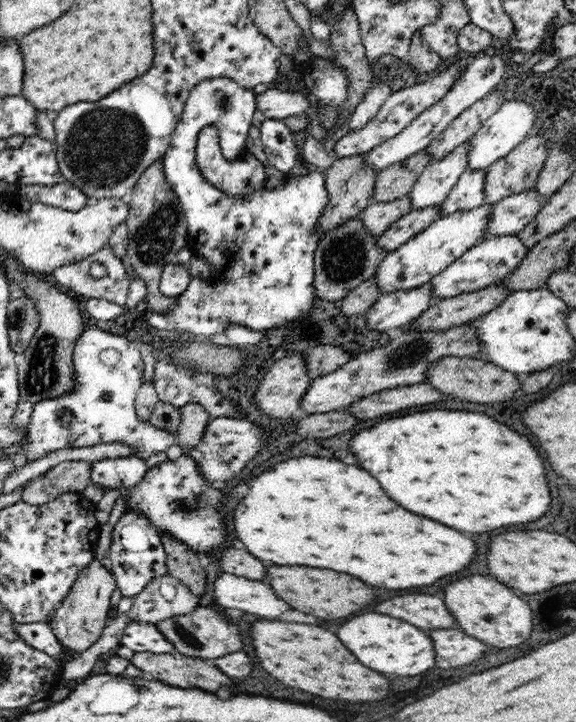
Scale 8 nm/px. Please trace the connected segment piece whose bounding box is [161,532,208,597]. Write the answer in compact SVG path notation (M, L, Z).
M161 532L161 541L166 551L166 571L185 584L196 596L206 590L206 572L200 566L196 552L181 540L167 532Z

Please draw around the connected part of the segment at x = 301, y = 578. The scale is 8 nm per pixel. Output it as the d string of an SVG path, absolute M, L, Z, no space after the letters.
M272 564L266 568L266 580L270 582L276 596L290 604L294 610L298 608L304 614L312 614L324 620L346 618L374 600L374 590L368 588L368 584L354 576L324 568L282 568Z

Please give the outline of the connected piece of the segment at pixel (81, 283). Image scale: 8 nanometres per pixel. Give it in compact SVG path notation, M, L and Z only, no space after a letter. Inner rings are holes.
M110 247L101 248L98 252L91 254L83 261L62 266L54 271L50 279L62 290L72 289L76 294L81 295L84 299L99 298L109 300L126 308L125 304L128 300L128 293L131 281L127 278L125 265L114 253ZM94 262L99 262L106 269L106 276L102 278L94 278L90 274L90 268Z

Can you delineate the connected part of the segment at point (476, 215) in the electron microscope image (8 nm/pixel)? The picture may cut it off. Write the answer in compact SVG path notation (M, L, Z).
M484 203L474 210L456 212L456 214L450 214L446 218L435 220L406 244L402 244L402 246L387 253L374 274L380 296L407 291L430 283L434 276L443 272L464 252L478 243L478 238L486 231L490 210L491 204Z

